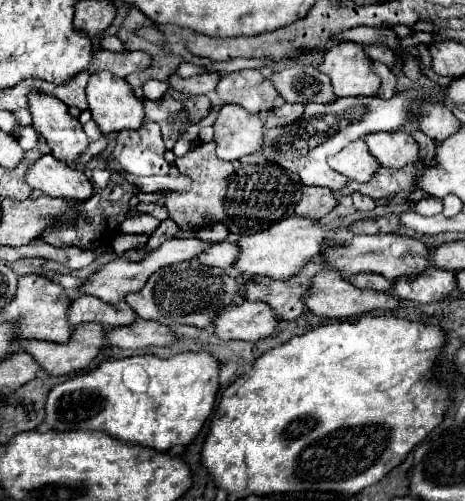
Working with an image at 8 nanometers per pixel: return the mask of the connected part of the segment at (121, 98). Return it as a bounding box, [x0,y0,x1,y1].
[86,72,144,134]

